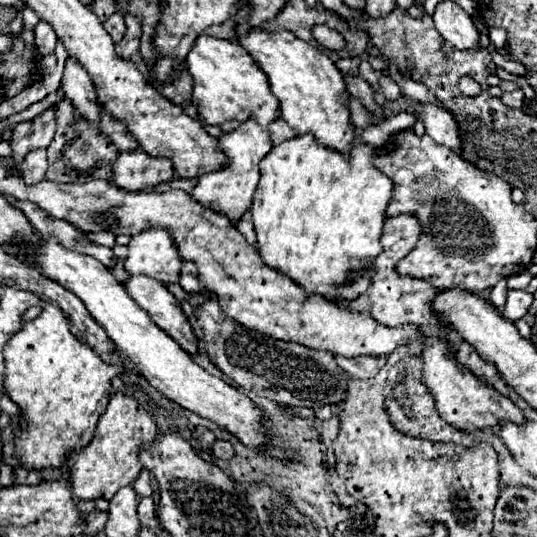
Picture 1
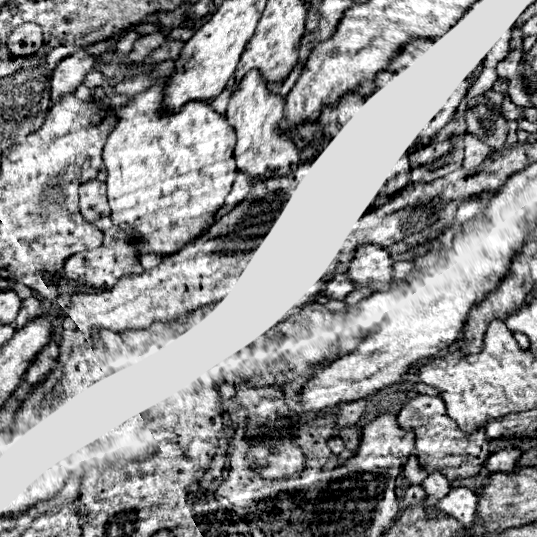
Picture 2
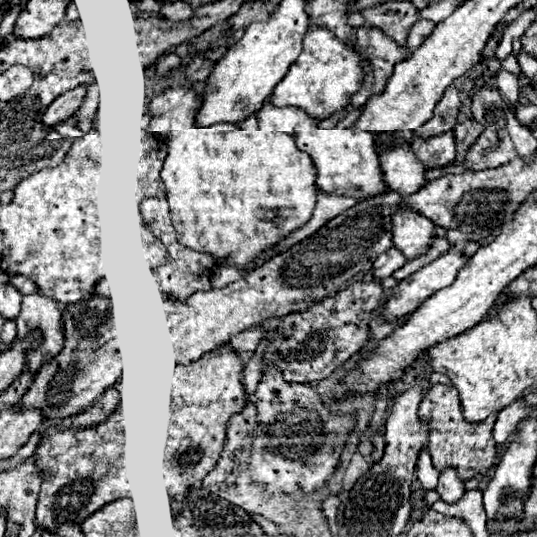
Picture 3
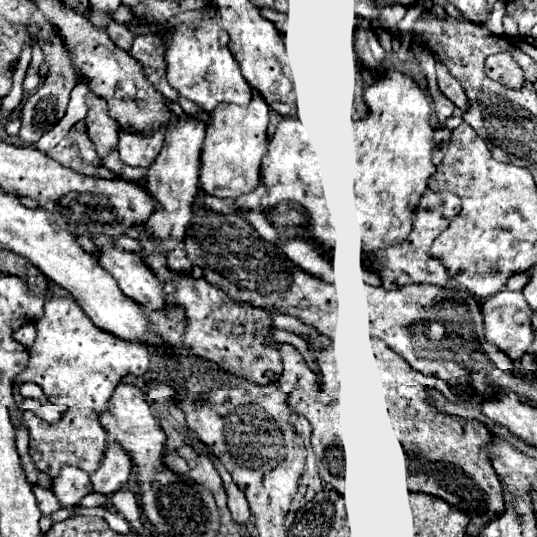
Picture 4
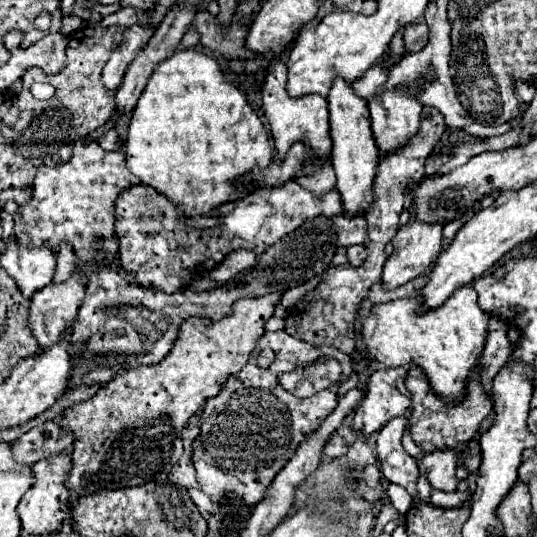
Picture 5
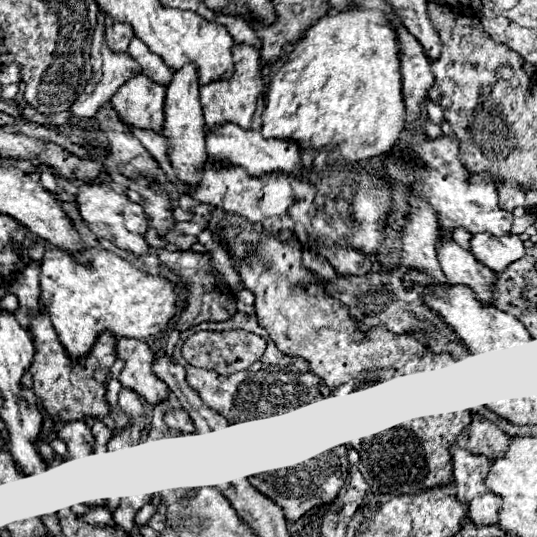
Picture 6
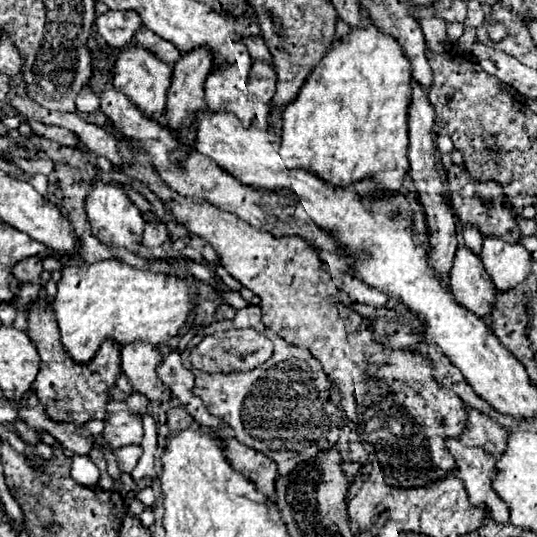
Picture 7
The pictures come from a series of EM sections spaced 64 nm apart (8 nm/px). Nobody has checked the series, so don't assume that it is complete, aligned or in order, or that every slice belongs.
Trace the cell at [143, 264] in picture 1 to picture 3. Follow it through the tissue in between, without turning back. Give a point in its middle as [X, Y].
[413, 234]

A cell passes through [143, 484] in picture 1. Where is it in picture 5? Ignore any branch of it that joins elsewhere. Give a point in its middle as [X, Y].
[398, 467]

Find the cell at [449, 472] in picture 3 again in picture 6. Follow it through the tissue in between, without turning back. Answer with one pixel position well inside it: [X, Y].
[81, 445]

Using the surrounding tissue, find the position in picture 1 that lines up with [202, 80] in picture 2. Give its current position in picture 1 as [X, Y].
[310, 106]

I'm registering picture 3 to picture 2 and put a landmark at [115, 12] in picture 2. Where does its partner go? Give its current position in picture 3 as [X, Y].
[148, 44]

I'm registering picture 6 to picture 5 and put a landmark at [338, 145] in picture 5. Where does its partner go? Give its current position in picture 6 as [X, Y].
[199, 138]

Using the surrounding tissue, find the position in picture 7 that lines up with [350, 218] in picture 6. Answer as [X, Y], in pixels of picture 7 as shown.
[377, 256]

